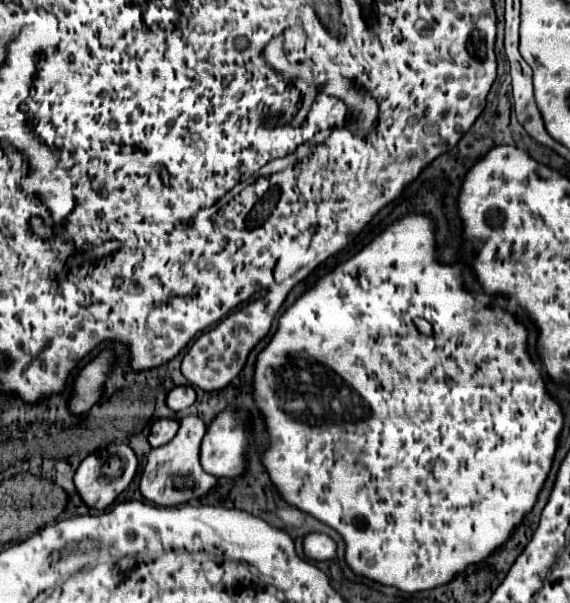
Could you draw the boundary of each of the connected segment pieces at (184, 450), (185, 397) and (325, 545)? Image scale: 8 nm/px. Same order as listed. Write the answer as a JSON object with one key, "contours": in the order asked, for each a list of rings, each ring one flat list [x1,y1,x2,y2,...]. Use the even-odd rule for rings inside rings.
{"contours":[[[186,416,180,420,180,430,172,442,162,448,154,448,148,454,146,468,140,478,142,496,158,506,180,506,190,500,198,500,218,486,218,480,206,474,200,466,200,442,206,432,206,424,198,416]],[[186,384,186,386,176,386,170,390,168,398,166,398,166,404,172,408,172,410,184,410,188,406,192,406,196,402,196,390]],[[308,534,304,538,304,554,312,560,332,560,336,556,336,542,326,534]]]}

